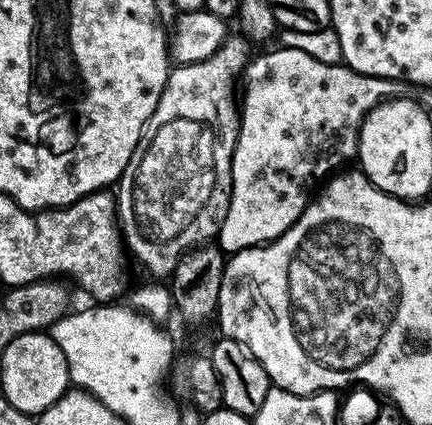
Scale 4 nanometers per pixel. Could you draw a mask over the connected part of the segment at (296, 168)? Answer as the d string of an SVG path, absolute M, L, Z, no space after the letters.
M299 48L276 49L258 58L256 55L243 71L245 91L239 94L239 132L231 164L231 200L216 237L226 255L265 246L283 236L283 232L303 216L318 187L356 159L359 132L367 115L398 93L394 79L360 74L344 64L323 64L323 60L315 60L315 56L299 52Z

